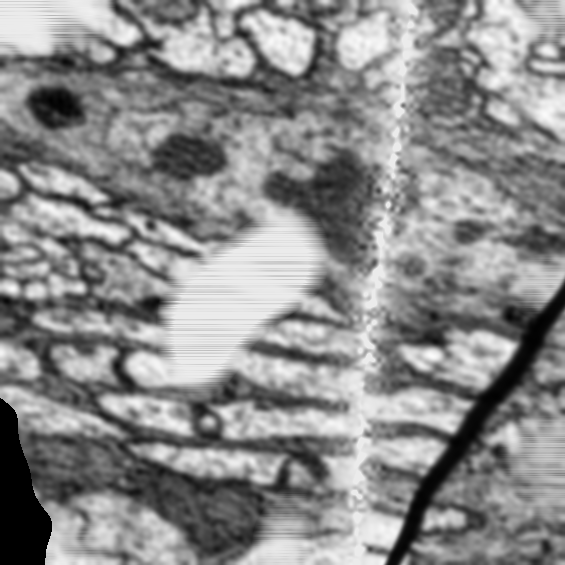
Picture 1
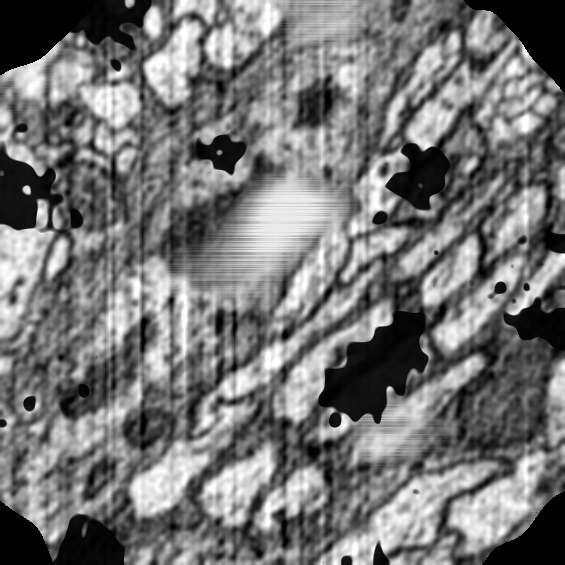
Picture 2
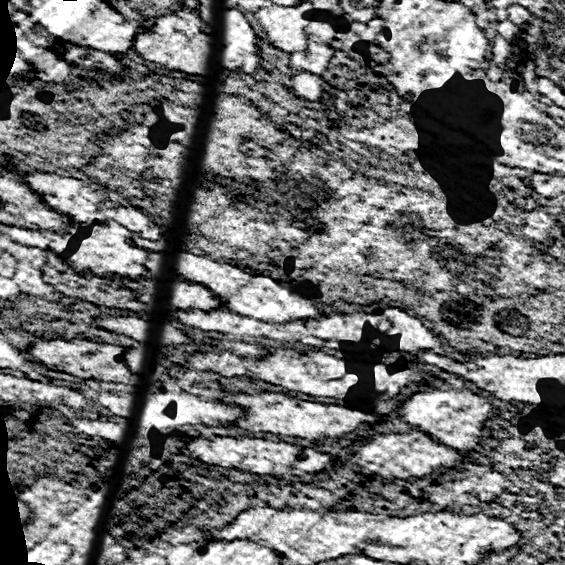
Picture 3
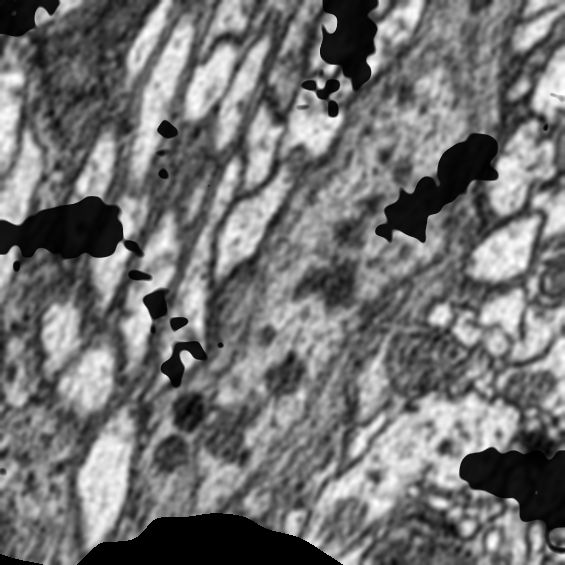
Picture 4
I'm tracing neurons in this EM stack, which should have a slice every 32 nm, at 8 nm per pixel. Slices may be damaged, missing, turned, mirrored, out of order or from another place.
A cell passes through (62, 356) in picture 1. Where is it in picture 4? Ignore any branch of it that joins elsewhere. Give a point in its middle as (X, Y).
(230, 16)

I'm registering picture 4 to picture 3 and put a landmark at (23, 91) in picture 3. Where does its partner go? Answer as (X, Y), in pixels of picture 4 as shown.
(513, 1)

